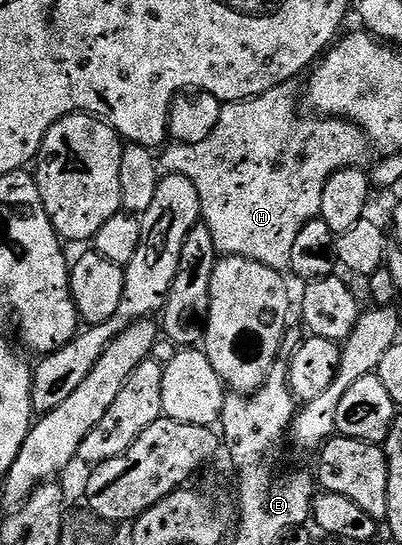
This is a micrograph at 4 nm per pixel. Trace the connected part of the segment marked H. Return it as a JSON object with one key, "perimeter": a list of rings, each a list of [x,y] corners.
{"perimeter":[[[291,82],[279,84],[273,90],[269,90],[260,96],[253,96],[249,100],[224,103],[221,114],[218,116],[217,126],[214,127],[213,133],[209,134],[208,138],[193,144],[172,143],[162,153],[164,156],[160,155],[158,157],[160,169],[164,173],[173,176],[184,176],[189,178],[189,182],[193,182],[193,186],[197,186],[201,220],[202,223],[207,224],[209,231],[213,234],[213,242],[216,243],[216,250],[219,254],[223,256],[245,256],[276,270],[286,269],[290,265],[293,241],[296,240],[297,234],[301,234],[301,226],[305,226],[305,222],[314,220],[319,216],[321,194],[325,194],[325,182],[329,182],[329,178],[337,170],[358,165],[360,163],[359,159],[366,154],[367,148],[369,149],[369,141],[363,135],[363,129],[358,123],[346,118],[324,118],[319,114],[299,116],[299,100],[295,97],[295,86]]]}

